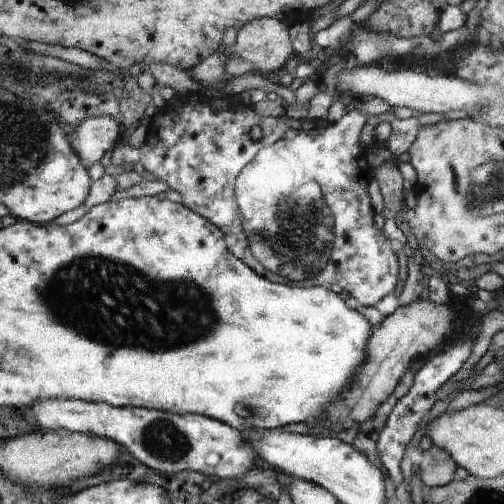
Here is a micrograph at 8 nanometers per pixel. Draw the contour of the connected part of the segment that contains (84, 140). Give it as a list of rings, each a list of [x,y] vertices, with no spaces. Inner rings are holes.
[[[110,116],[88,118],[88,120],[80,122],[79,127],[75,128],[75,132],[70,133],[70,142],[74,143],[75,150],[81,155],[81,161],[85,163],[87,169],[96,162],[106,162],[107,155],[118,141],[118,123],[118,118]]]

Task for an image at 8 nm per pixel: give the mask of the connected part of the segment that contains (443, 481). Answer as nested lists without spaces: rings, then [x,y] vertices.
[[[425,445],[423,462],[420,463],[422,482],[428,487],[443,487],[454,481],[457,464],[447,450],[436,445]]]

